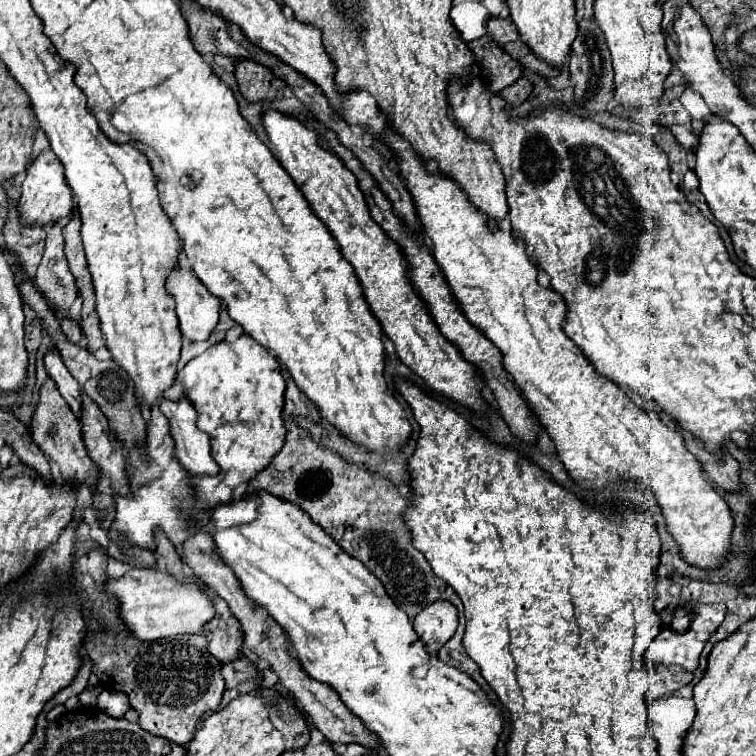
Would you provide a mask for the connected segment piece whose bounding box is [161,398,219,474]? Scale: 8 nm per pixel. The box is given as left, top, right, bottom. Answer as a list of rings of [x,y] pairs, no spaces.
[[[161,400],[161,412],[169,418],[171,436],[175,438],[177,460],[189,474],[217,474],[219,466],[211,458],[209,436],[195,426],[195,408],[189,400]]]

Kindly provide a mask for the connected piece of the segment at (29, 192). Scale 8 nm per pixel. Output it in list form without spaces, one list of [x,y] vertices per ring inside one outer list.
[[[53,150],[41,152],[31,166],[27,168],[27,176],[23,180],[23,194],[19,200],[19,214],[23,224],[47,224],[65,218],[73,210],[75,202],[71,196],[71,188],[65,184],[63,164],[57,160]]]

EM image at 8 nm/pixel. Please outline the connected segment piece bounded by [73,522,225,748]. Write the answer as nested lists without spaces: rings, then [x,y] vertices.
[[[85,522],[76,530],[77,554],[73,558],[75,590],[79,592],[85,618],[91,628],[89,642],[85,644],[87,656],[93,664],[93,674],[105,690],[125,692],[133,710],[139,712],[137,724],[153,734],[167,738],[171,744],[187,748],[193,740],[193,732],[205,712],[215,712],[221,704],[225,680],[221,676],[221,664],[207,650],[207,638],[203,634],[171,636],[153,642],[137,640],[125,624],[119,620],[117,598],[105,592],[107,554],[90,536],[90,526]]]

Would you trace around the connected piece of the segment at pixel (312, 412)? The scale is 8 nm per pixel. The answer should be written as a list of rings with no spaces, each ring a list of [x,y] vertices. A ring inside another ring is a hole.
[[[281,366],[281,374],[285,378],[285,384],[287,384],[287,390],[285,390],[285,406],[283,406],[283,412],[287,416],[307,416],[311,420],[317,420],[319,418],[319,412],[315,408],[313,402],[307,400],[307,396],[303,396],[303,392],[297,388],[297,384],[293,382],[293,378],[289,376],[289,372]]]

